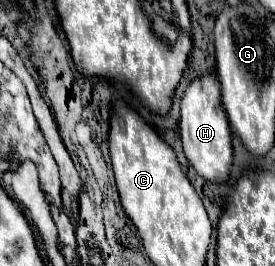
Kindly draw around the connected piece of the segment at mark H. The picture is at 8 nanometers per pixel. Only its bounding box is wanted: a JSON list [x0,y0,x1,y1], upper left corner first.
[179,73,233,181]

